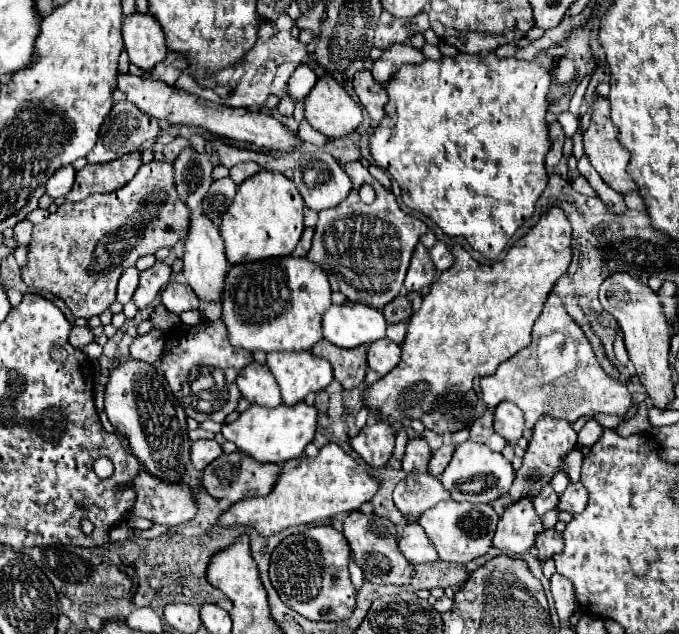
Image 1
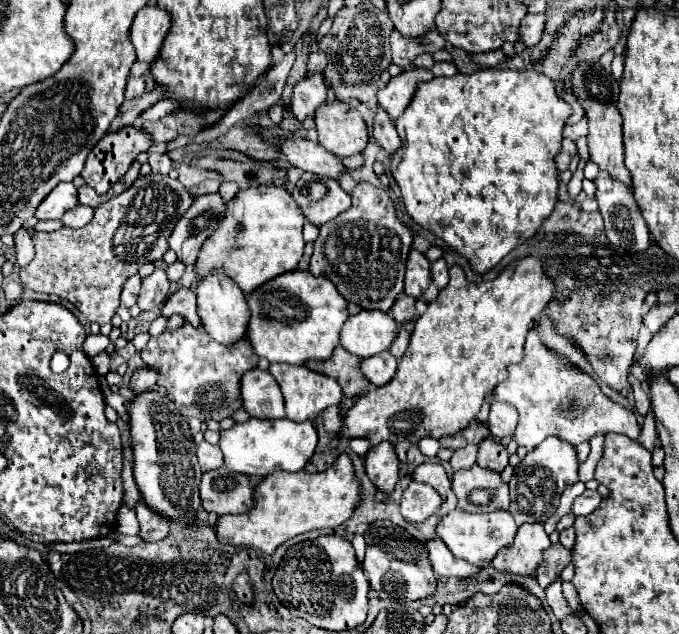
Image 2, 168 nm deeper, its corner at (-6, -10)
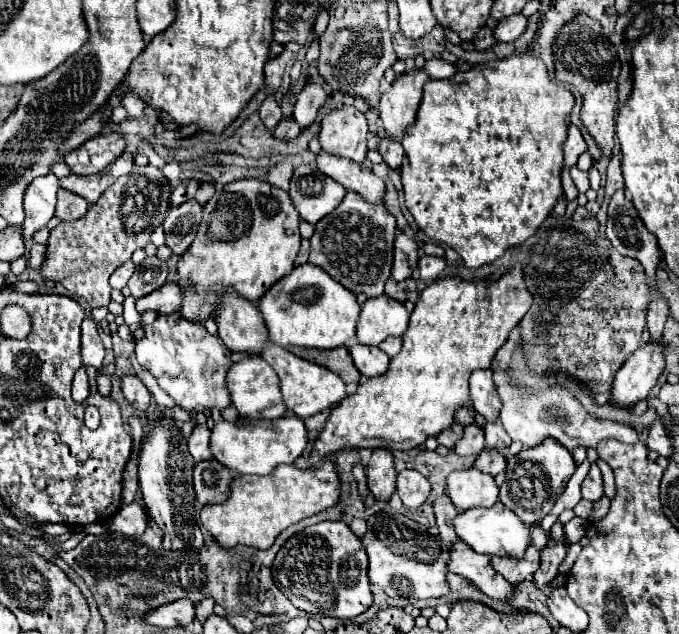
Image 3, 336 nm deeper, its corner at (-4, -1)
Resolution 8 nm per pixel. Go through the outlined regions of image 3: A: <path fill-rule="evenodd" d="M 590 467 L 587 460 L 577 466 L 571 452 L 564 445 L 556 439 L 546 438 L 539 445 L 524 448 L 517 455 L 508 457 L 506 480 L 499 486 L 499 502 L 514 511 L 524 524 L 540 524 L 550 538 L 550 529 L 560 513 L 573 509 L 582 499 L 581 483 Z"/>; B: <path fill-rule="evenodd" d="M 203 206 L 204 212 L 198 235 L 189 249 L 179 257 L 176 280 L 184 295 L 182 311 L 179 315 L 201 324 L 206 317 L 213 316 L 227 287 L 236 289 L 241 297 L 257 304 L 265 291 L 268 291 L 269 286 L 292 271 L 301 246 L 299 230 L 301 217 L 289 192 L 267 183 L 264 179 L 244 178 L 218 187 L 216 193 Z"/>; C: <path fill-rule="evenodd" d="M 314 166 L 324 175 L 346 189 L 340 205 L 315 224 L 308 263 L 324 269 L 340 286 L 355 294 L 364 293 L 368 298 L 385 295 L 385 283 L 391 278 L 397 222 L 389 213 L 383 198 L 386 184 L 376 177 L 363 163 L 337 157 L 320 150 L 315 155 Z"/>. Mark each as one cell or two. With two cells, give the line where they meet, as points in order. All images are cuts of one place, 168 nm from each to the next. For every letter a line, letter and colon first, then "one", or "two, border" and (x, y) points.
A: two, border (577, 466), (563, 490), (539, 523)
B: one
C: two, border (347, 192), (355, 190), (370, 202), (382, 200)

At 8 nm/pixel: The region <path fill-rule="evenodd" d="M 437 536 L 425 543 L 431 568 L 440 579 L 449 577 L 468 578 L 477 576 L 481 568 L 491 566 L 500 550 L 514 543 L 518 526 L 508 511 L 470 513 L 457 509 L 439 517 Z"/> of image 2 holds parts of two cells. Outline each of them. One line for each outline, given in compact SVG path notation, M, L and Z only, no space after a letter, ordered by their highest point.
M457 509L444 517L439 517L436 533L455 558L467 560L475 567L491 566L493 558L500 550L514 543L518 526L508 511L494 511L490 513L470 513Z
M436 537L425 543L429 553L431 568L440 579L449 577L468 578L477 576L481 568L467 563L467 560L455 558L441 538Z

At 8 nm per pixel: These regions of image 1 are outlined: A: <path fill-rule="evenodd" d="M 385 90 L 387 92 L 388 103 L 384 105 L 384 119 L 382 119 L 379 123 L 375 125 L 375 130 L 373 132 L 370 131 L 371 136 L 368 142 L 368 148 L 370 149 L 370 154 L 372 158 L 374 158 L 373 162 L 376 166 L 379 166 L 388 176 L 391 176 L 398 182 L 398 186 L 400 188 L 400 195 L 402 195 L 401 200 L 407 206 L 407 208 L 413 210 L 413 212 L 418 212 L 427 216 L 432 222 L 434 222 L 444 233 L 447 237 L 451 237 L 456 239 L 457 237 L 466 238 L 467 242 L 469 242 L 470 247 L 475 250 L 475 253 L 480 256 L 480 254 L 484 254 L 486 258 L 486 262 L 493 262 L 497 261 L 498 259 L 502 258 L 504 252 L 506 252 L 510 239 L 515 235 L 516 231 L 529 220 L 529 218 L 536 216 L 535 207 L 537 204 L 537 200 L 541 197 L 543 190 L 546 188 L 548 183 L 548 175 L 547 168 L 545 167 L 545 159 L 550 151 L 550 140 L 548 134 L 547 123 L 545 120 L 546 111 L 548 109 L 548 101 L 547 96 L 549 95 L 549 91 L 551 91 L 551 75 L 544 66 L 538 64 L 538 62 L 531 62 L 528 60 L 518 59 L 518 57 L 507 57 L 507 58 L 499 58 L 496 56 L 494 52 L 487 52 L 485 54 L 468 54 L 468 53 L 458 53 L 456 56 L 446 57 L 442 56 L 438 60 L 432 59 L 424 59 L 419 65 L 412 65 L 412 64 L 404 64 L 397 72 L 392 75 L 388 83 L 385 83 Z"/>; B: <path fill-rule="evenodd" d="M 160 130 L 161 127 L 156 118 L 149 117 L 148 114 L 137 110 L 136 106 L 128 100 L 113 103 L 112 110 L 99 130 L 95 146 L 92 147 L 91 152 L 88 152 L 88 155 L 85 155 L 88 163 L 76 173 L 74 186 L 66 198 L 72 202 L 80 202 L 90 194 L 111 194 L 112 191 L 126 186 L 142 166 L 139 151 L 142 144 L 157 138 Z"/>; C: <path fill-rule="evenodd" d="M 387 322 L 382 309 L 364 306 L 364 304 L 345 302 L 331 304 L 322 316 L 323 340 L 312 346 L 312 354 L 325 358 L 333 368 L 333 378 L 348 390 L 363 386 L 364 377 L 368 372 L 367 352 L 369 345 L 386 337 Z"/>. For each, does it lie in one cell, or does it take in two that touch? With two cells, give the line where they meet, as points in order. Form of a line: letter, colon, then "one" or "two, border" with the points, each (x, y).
A: one
B: two, border (138, 151), (124, 154), (111, 161), (88, 163)
C: two, border (323, 339), (344, 348), (354, 348), (362, 344), (368, 345)

